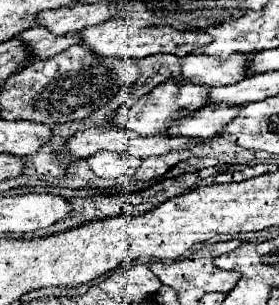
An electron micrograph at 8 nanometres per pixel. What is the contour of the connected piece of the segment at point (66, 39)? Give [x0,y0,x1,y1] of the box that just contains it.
[17,25,81,59]

